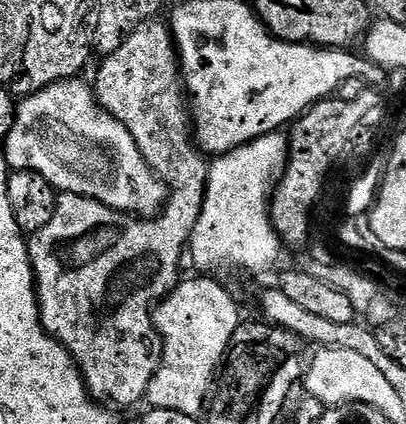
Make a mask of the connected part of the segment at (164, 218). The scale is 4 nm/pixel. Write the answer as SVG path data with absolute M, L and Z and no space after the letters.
M155 19L143 25L133 36L125 39L125 43L121 43L121 47L117 47L117 51L113 51L108 57L102 58L101 64L103 66L100 67L95 81L93 80L93 88L95 98L98 99L100 107L105 111L109 111L109 115L116 117L127 128L129 135L133 135L141 155L145 155L149 167L159 174L163 184L167 186L169 196L162 213L158 217L140 219L130 213L119 213L116 209L105 207L100 201L94 201L88 197L78 197L72 193L65 193L56 200L53 219L49 219L49 223L45 223L45 227L41 227L41 231L30 234L29 237L31 266L35 272L35 291L39 294L39 318L43 321L44 331L51 337L58 339L67 348L69 355L74 359L75 364L79 366L79 373L83 376L83 381L87 384L87 392L91 394L92 398L100 403L110 403L115 407L120 407L119 405L135 405L138 401L142 402L146 398L149 383L161 363L163 341L159 338L159 333L155 329L155 314L153 310L163 298L173 292L181 280L179 268L182 267L183 261L185 265L185 250L191 240L193 227L201 215L201 207L205 199L205 191L207 190L209 161L193 140L193 122L191 120L189 98L185 92L183 75L179 68L179 55L175 48L175 38L171 36L170 28L164 22L162 25L161 22L162 20Z

